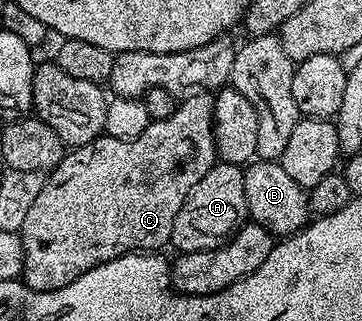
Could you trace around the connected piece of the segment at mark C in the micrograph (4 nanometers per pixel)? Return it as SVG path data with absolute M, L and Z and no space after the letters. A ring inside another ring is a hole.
M210 92L205 93L193 93L187 96L184 96L182 100L178 102L176 110L173 111L168 118L161 119L160 121L152 120L151 125L149 127L145 127L145 131L141 131L141 135L137 135L137 139L133 139L132 141L126 141L125 139L113 139L112 137L108 137L106 135L100 135L98 137L94 137L89 143L85 143L84 145L74 146L62 159L59 165L56 165L54 169L50 170L47 173L47 182L45 183L45 187L41 187L41 195L37 195L37 200L33 203L33 207L29 207L29 215L25 215L25 223L23 224L21 230L21 236L23 238L23 271L21 274L21 280L24 285L28 285L31 289L37 290L57 290L61 287L65 287L69 283L76 281L81 275L85 275L85 271L89 271L93 267L97 267L101 263L109 263L113 259L117 259L118 257L123 257L127 253L133 253L136 251L159 251L166 246L168 242L171 240L171 236L173 235L173 219L177 219L177 211L181 211L181 203L185 203L185 199L190 195L193 191L193 187L197 183L201 183L201 179L205 179L205 171L209 171L213 168L217 163L217 154L215 151L215 103Z

